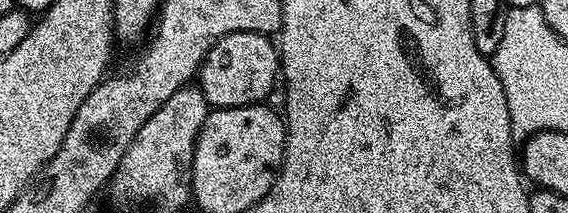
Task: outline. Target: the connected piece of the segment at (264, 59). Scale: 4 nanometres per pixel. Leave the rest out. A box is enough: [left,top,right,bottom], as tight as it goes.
[196,31,279,109]

